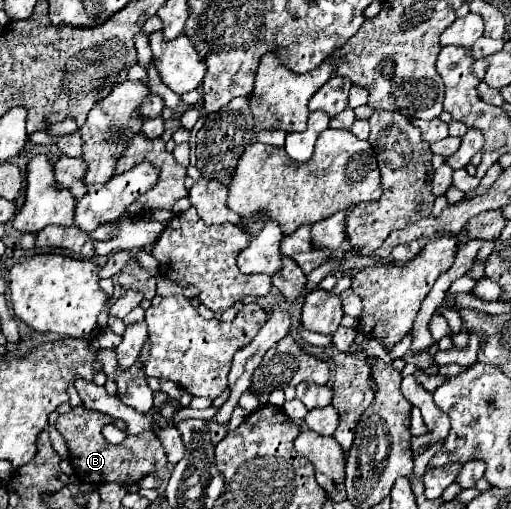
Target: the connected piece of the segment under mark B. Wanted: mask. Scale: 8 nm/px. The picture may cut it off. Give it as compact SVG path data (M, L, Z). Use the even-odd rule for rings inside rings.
M82 404L72 408L68 414L58 416L58 420L54 424L58 428L58 432L62 434L62 438L66 440L68 450L70 450L70 454L68 454L70 464L72 464L76 476L84 484L100 486L106 482L116 482L122 486L130 486L130 484L142 480L144 476L154 474L166 466L166 452L154 432L140 432L140 436L126 436L122 444L114 446L114 444L108 444L102 436L102 428L106 424L116 424L120 430L126 432L124 420L112 420L112 416L104 416L102 412L92 412L92 410L84 408Z

